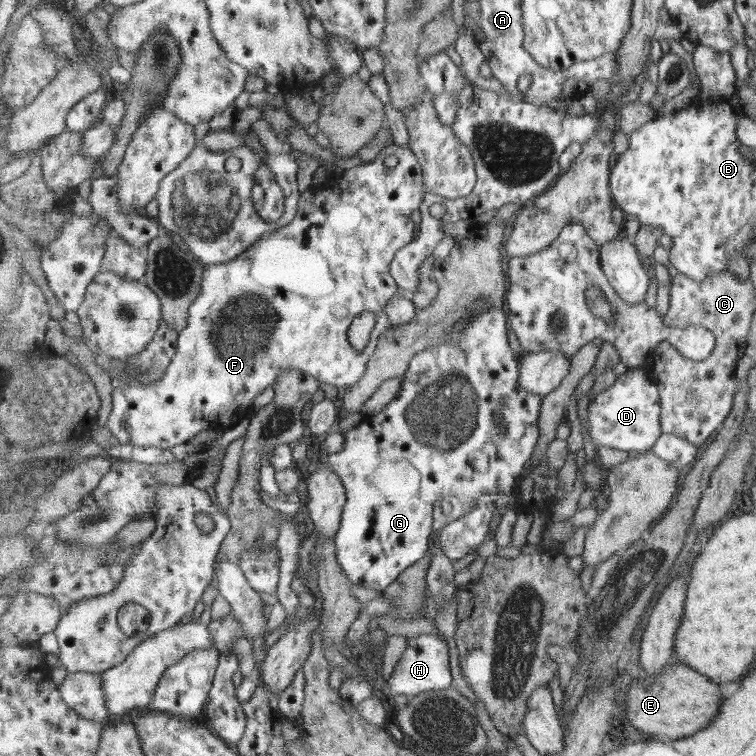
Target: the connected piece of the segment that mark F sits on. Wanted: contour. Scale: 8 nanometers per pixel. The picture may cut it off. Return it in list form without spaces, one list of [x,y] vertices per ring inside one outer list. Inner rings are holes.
[[[393,142],[375,160],[340,172],[340,177],[333,184],[325,186],[325,190],[321,190],[315,199],[311,189],[307,188],[301,195],[298,213],[291,221],[291,224],[264,234],[255,245],[231,262],[219,265],[205,263],[201,293],[191,305],[188,325],[180,331],[178,349],[169,368],[166,370],[166,375],[152,384],[126,384],[121,387],[114,387],[111,394],[113,407],[107,421],[113,436],[119,440],[120,444],[132,444],[133,446],[149,448],[155,446],[161,449],[169,449],[173,448],[173,446],[188,443],[201,430],[227,430],[227,428],[237,424],[241,418],[248,417],[250,411],[253,410],[256,398],[263,394],[269,386],[273,387],[276,385],[282,370],[291,368],[304,370],[315,376],[318,381],[337,387],[341,392],[350,386],[355,386],[364,377],[366,370],[368,370],[369,361],[372,360],[374,352],[376,352],[380,336],[392,326],[391,319],[387,317],[387,312],[385,312],[385,307],[393,297],[397,296],[397,290],[399,290],[398,282],[392,273],[392,263],[396,260],[397,253],[415,240],[415,222],[411,220],[411,214],[415,210],[420,210],[425,193],[424,170],[420,160],[417,159],[411,148],[401,148],[399,144]],[[389,156],[395,156],[399,160],[394,168],[387,168],[385,166],[385,160]],[[365,310],[375,314],[376,322],[371,331],[367,348],[363,352],[359,352],[349,342],[347,330],[349,330],[351,322],[357,316],[361,316],[361,312],[365,312]]]

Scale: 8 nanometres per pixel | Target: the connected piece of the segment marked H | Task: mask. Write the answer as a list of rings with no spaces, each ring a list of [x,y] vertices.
[[[426,631],[415,637],[405,635],[404,641],[406,643],[405,650],[386,680],[389,685],[388,694],[402,694],[409,701],[412,697],[430,690],[449,689],[453,684],[453,676],[451,676],[449,648],[446,641],[441,640],[435,634],[428,634]]]

